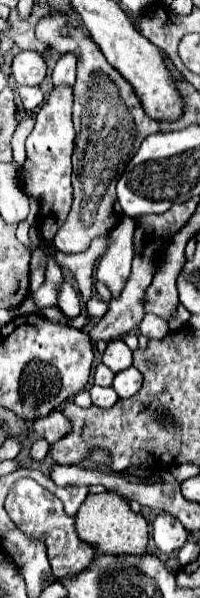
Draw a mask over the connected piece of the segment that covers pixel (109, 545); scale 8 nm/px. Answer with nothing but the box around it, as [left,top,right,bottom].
[76,491,149,555]

